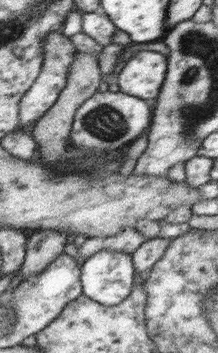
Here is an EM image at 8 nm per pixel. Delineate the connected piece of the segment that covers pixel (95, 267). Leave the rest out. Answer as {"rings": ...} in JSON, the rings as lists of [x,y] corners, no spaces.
{"rings":[[[96,252],[79,266],[81,293],[100,305],[118,305],[126,300],[132,288],[130,254]]]}

